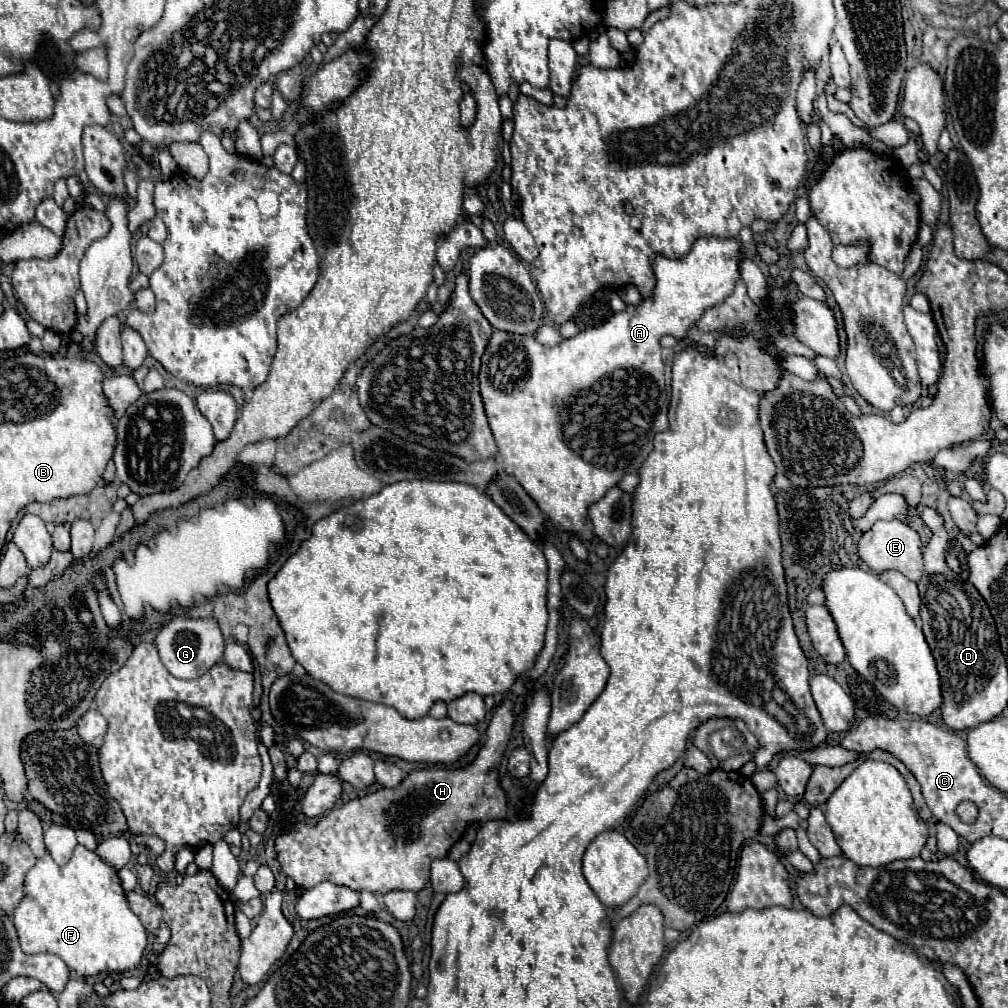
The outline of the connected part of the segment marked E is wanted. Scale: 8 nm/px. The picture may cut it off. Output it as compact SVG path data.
M898 519L876 521L872 525L872 529L860 537L858 555L874 573L896 569L896 571L904 573L910 581L918 581L922 577L922 541L910 525L906 525Z

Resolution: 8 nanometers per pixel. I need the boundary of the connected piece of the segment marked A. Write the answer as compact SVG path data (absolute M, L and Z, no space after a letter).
M702 237L694 242L692 249L688 255L684 255L682 259L666 259L666 257L658 257L654 259L654 271L656 271L656 289L654 289L654 297L648 299L644 297L644 301L640 305L628 305L628 309L624 313L616 313L610 321L606 321L600 327L594 329L586 329L580 331L576 337L572 339L564 339L560 345L556 347L544 347L540 345L534 337L520 337L520 335L512 335L506 331L494 331L488 347L482 355L482 369L480 369L480 391L482 391L482 401L484 401L484 409L486 409L486 417L492 429L492 435L496 439L498 445L498 453L502 457L502 469L508 475L514 475L518 479L518 483L526 489L526 493L538 503L538 507L550 517L550 521L554 523L556 529L562 531L572 531L578 533L582 539L592 539L592 523L588 517L588 505L596 503L598 499L602 499L606 495L606 491L610 487L614 487L626 473L636 473L642 463L646 461L646 457L650 455L650 451L654 449L652 441L656 433L662 433L668 429L668 393L664 387L664 363L662 353L660 351L660 339L664 335L672 335L672 337L686 337L688 329L694 327L694 323L702 317L702 313L710 307L716 307L718 303L722 303L730 291L734 291L736 283L740 281L738 275L738 263L742 263L744 259L744 251L742 251L742 243L738 239L720 239L720 237Z

